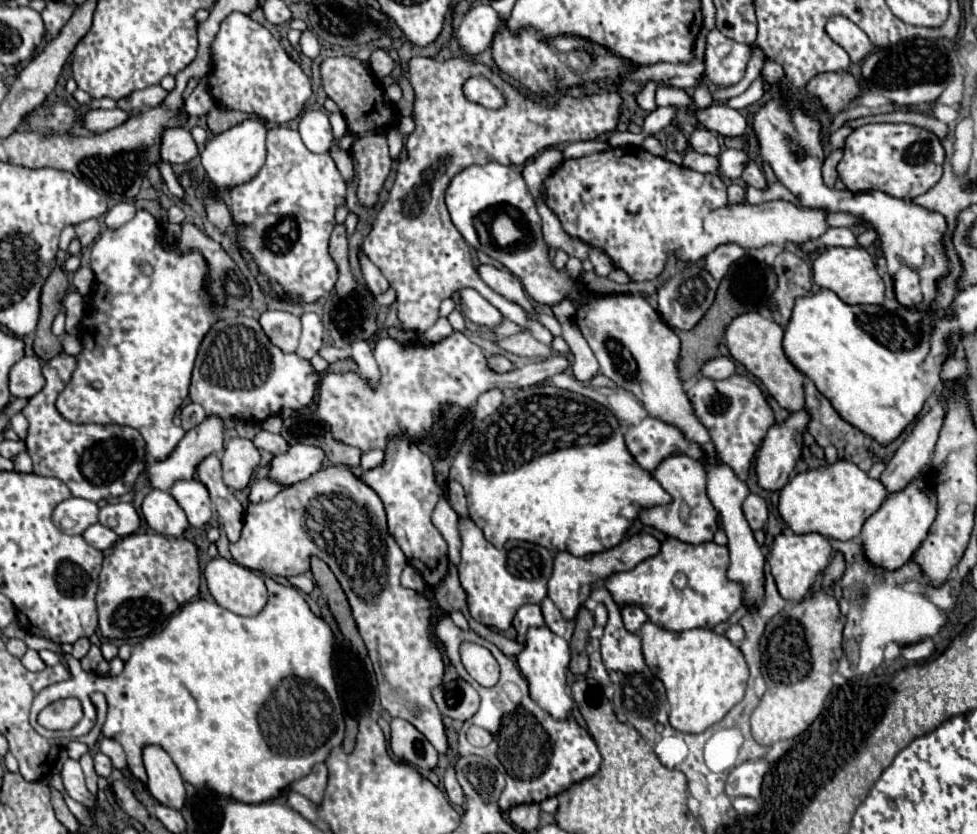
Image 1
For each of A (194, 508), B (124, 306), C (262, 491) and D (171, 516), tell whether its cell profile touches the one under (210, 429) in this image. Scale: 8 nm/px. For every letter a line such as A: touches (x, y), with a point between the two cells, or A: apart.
A: touches (181, 479)
B: touches (172, 452)
C: apart
D: touches (160, 489)

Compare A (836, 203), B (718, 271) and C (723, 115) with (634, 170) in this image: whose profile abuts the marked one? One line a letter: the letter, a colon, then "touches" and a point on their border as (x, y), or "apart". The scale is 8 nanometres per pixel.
A: touches (814, 208)
B: touches (727, 243)
C: apart

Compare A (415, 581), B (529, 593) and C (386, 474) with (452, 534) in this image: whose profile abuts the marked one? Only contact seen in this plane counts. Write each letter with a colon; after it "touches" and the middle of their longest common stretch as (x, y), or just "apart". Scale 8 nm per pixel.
A: apart
B: touches (461, 542)
C: touches (440, 531)

